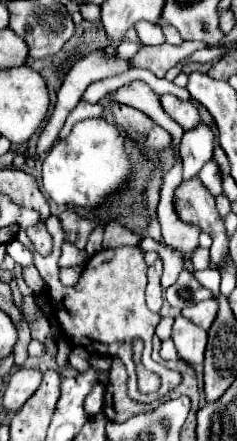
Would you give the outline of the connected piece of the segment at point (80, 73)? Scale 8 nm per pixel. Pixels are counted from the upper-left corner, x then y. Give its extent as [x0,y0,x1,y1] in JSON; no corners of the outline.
[38,47,132,153]

